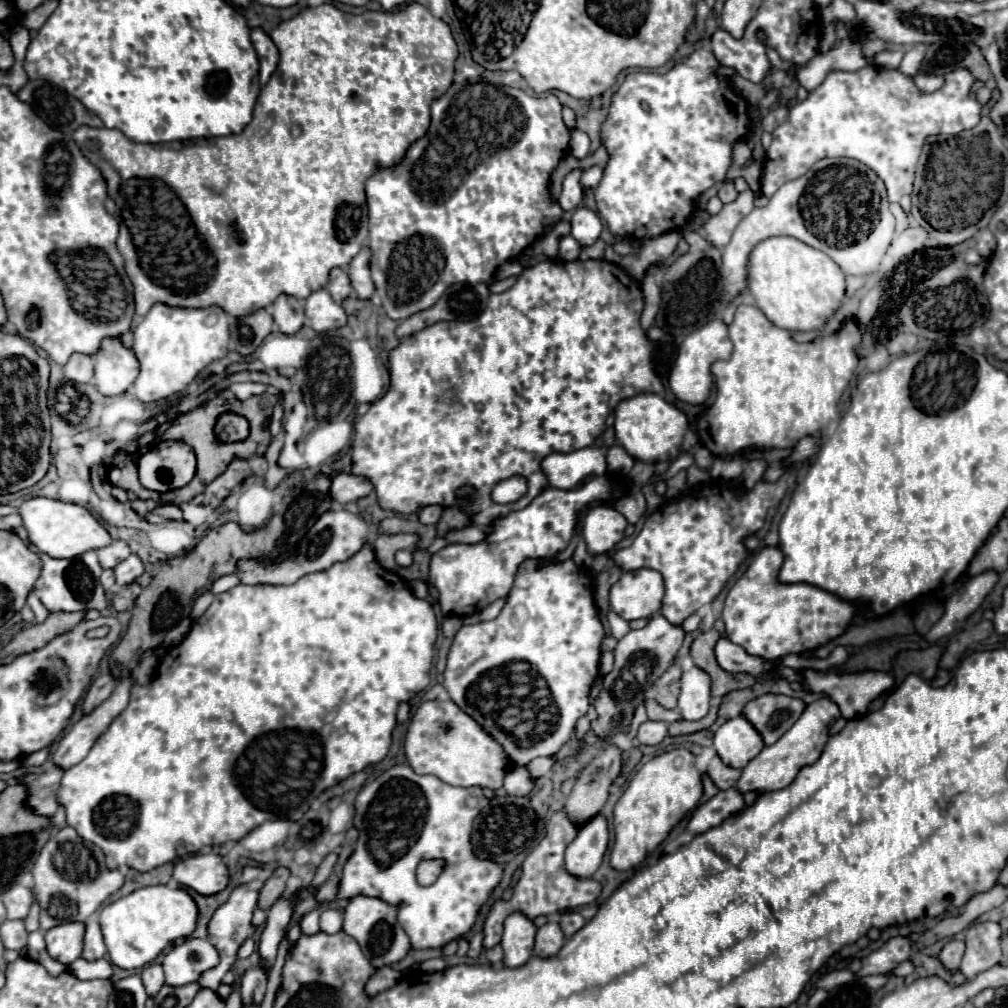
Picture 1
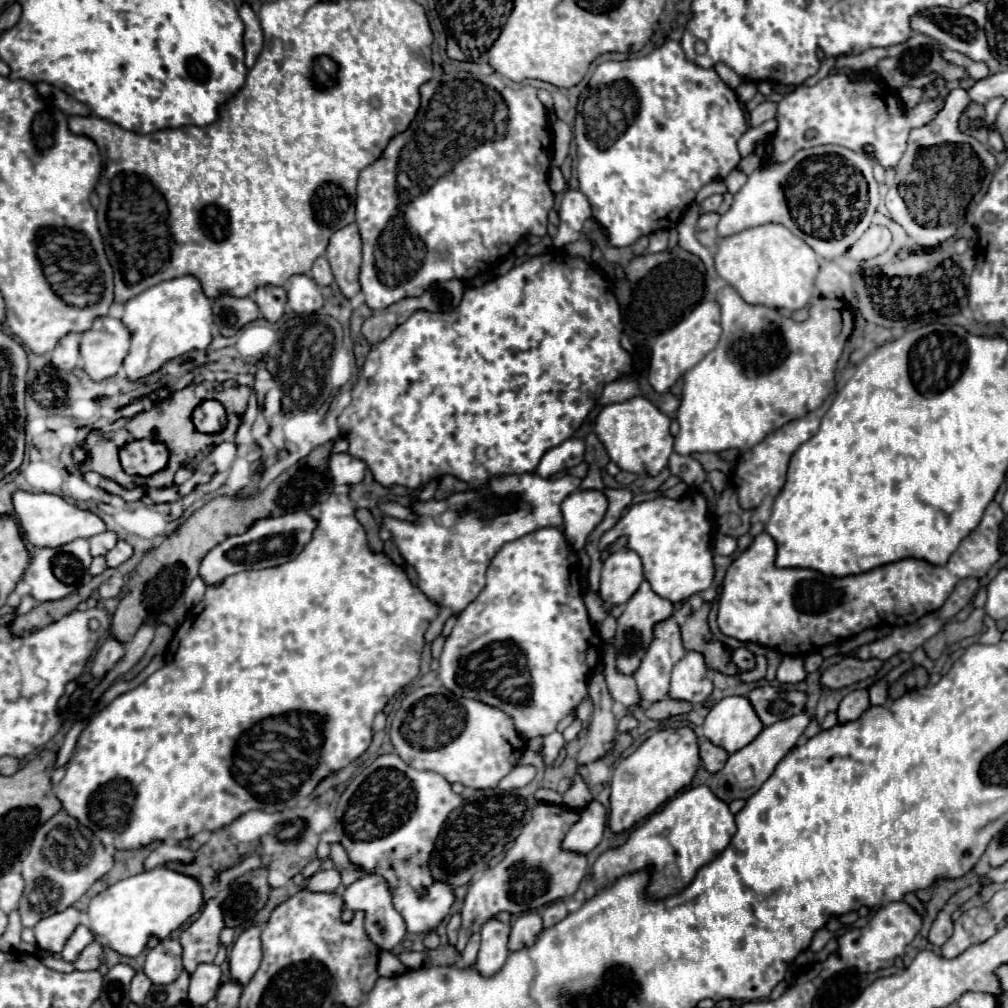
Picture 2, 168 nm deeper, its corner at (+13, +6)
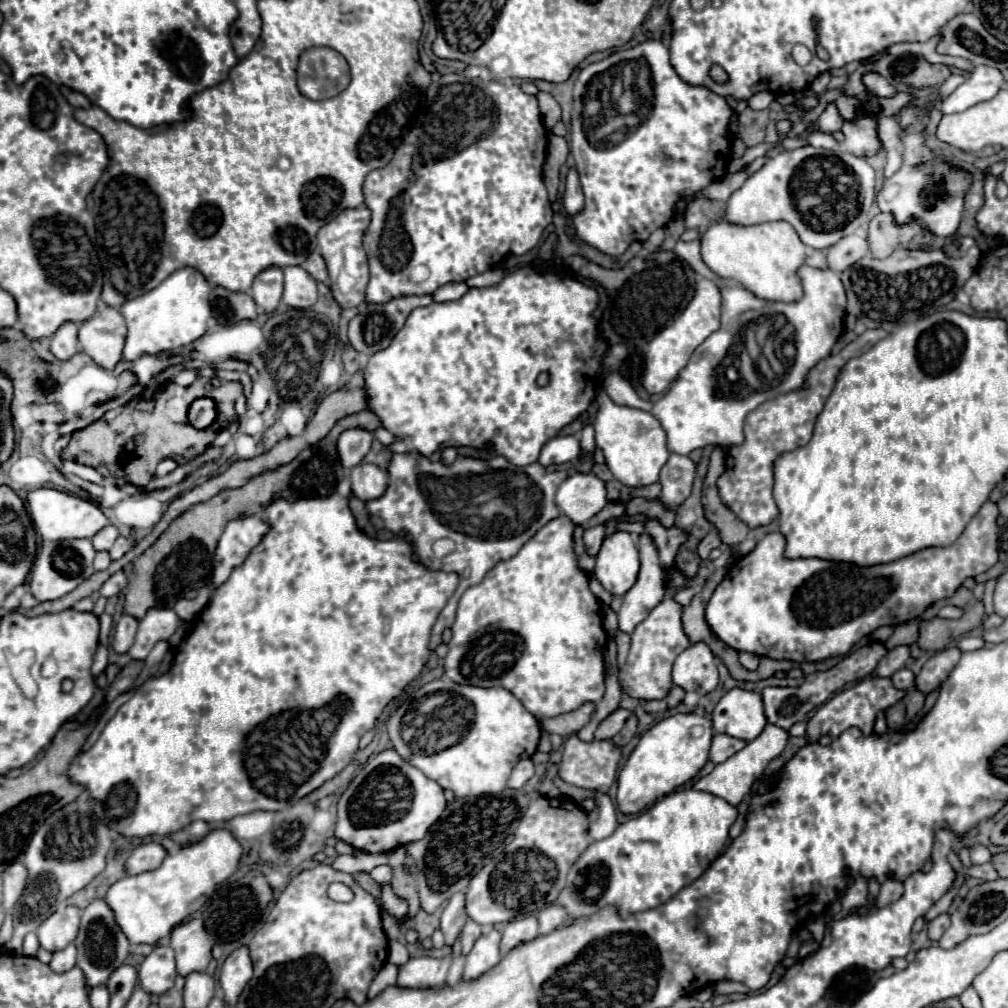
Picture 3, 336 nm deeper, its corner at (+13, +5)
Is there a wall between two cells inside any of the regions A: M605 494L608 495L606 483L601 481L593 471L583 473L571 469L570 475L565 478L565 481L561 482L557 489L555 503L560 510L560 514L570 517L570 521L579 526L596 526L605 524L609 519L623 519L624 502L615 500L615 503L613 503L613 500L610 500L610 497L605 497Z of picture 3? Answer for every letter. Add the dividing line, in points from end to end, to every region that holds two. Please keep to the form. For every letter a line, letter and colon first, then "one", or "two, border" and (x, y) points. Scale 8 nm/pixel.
A: two, border (609, 499), (597, 512), (585, 525)

